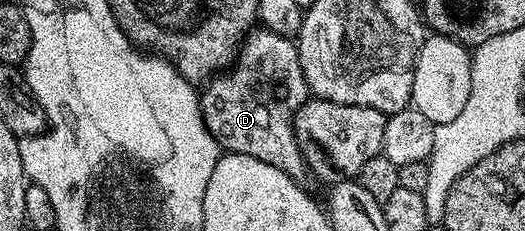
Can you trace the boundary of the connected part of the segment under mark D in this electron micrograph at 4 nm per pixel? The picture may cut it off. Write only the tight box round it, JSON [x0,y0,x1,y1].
[199,28,309,179]

